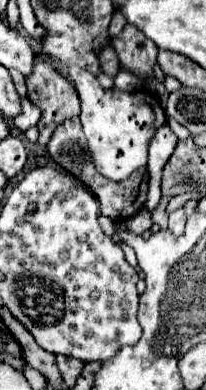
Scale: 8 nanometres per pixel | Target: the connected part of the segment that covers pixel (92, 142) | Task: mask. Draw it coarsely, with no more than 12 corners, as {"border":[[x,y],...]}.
{"border":[[69,69],[95,169],[113,181],[147,165],[167,121],[155,93],[101,89]]}

